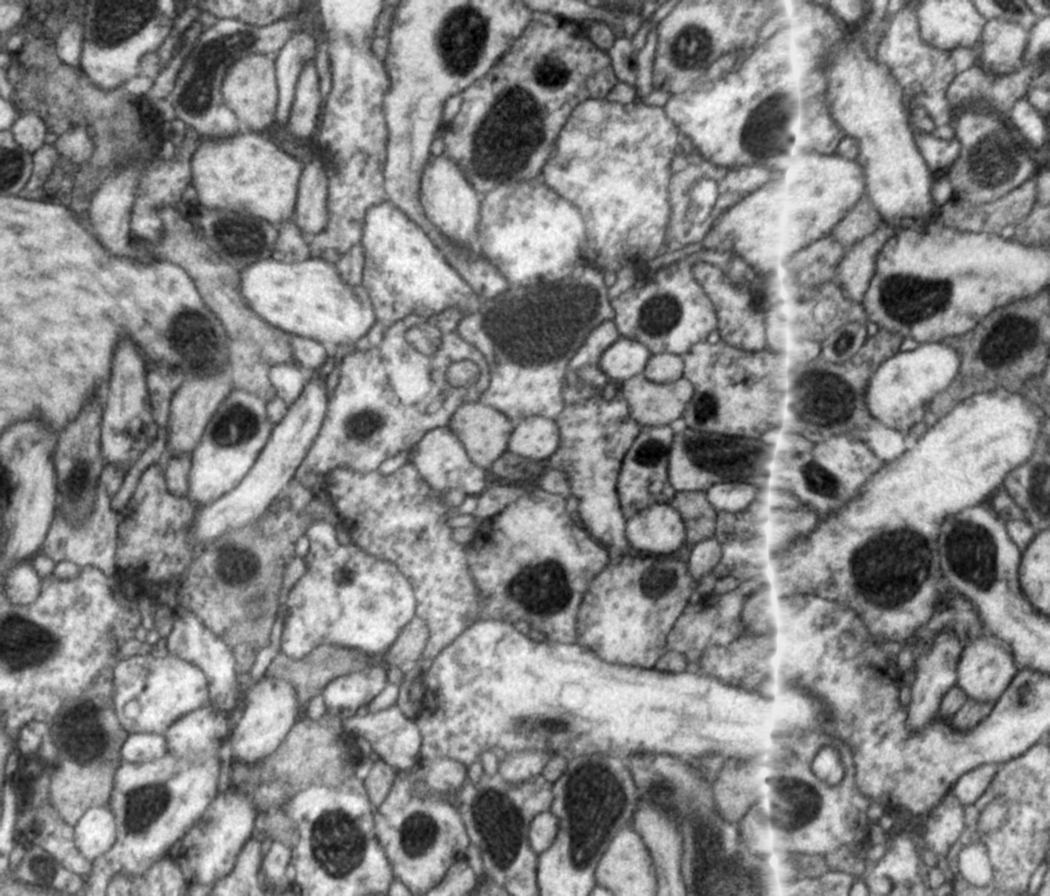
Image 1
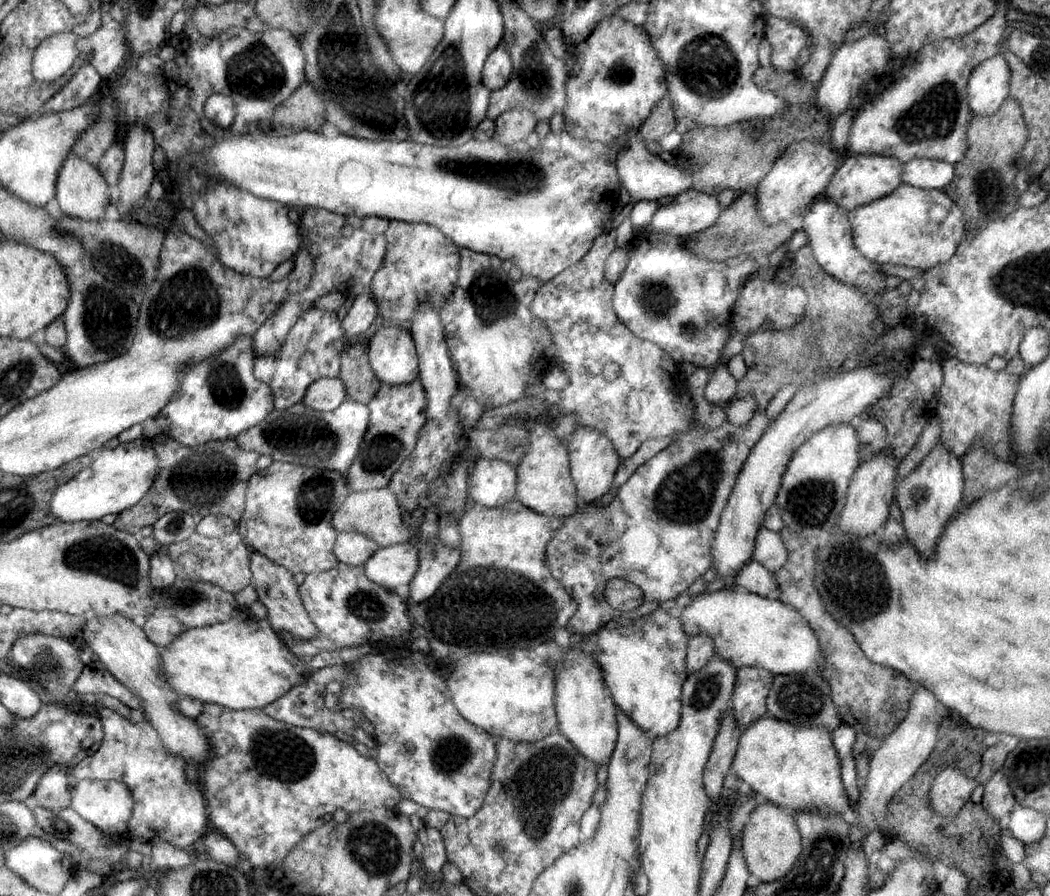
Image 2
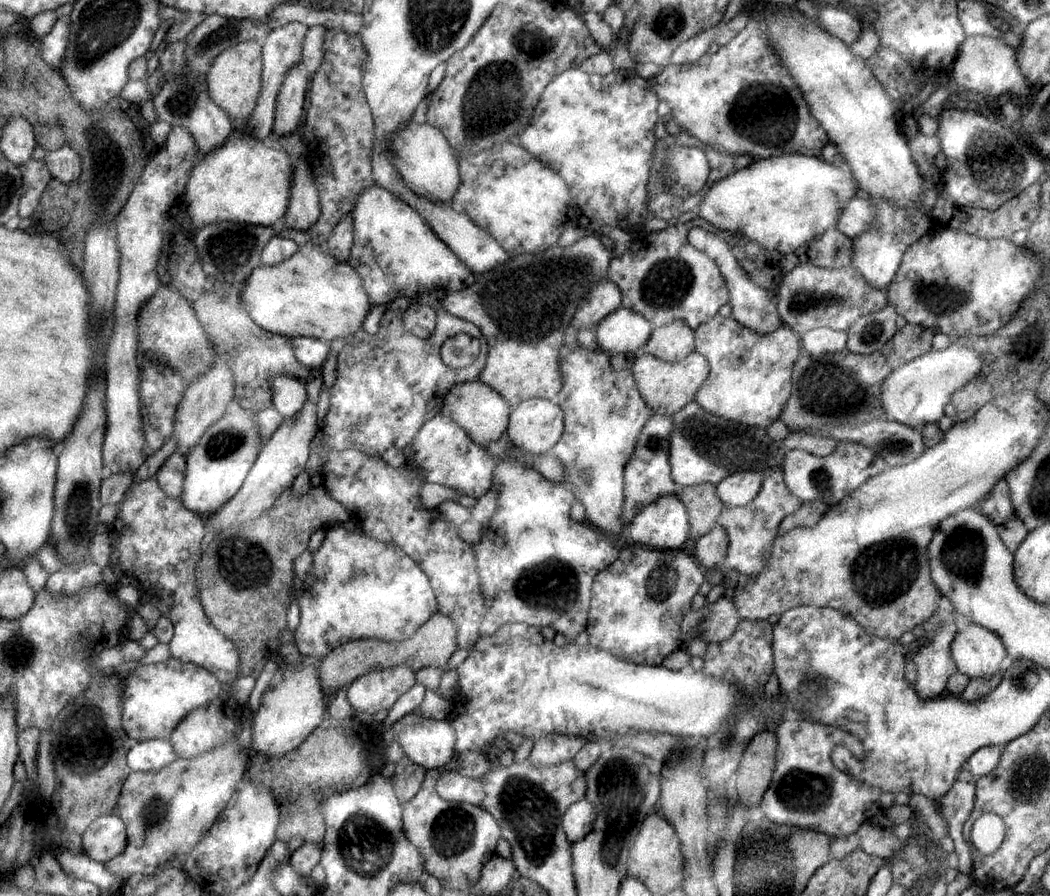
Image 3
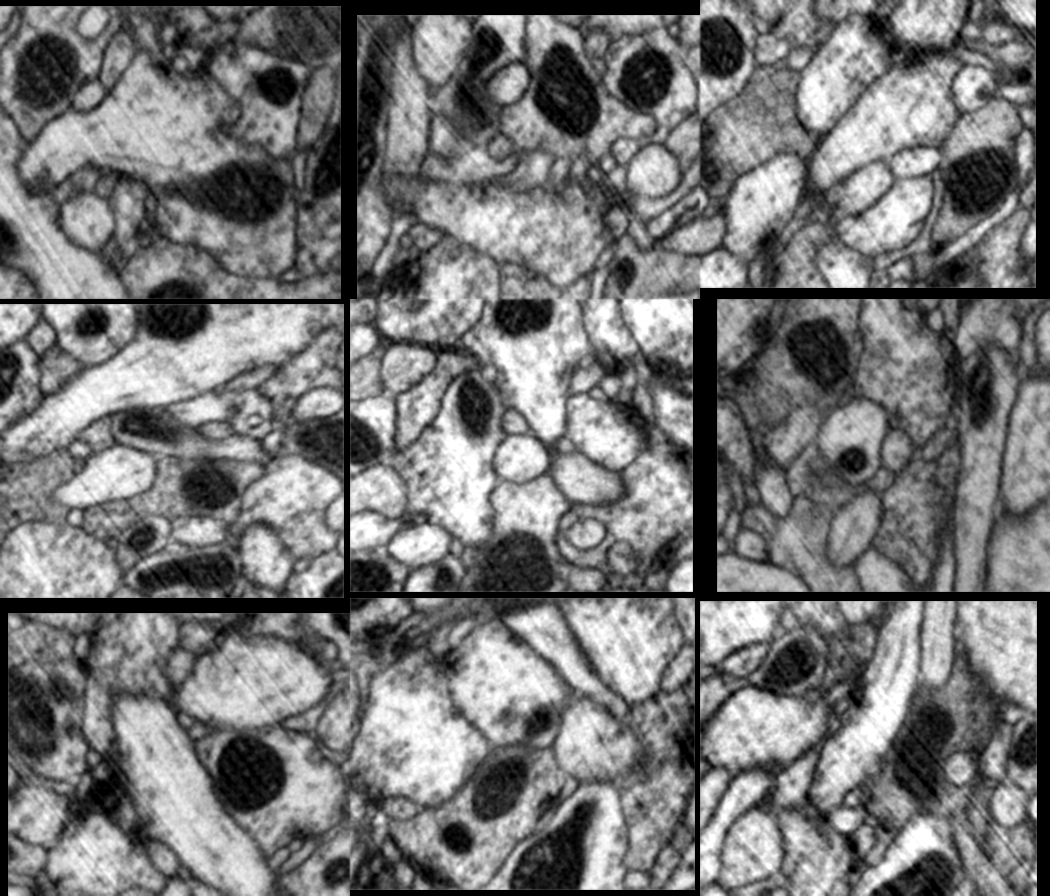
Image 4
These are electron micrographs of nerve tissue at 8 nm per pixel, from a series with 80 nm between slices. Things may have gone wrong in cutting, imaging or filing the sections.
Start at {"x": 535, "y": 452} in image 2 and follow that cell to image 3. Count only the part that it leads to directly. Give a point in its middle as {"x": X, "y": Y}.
{"x": 473, "y": 406}

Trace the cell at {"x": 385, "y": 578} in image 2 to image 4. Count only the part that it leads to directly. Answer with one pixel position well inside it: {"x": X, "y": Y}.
{"x": 422, "y": 546}

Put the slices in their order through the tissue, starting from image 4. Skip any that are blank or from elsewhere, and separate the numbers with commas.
4, 3, 1, 2

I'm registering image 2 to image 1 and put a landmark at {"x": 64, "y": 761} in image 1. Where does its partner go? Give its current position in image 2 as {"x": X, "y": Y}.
{"x": 1017, "y": 165}

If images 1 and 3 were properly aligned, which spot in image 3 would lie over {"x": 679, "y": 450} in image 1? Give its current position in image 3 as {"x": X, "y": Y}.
{"x": 687, "y": 437}

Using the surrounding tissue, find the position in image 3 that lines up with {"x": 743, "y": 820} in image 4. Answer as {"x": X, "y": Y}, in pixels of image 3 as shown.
{"x": 249, "y": 103}

